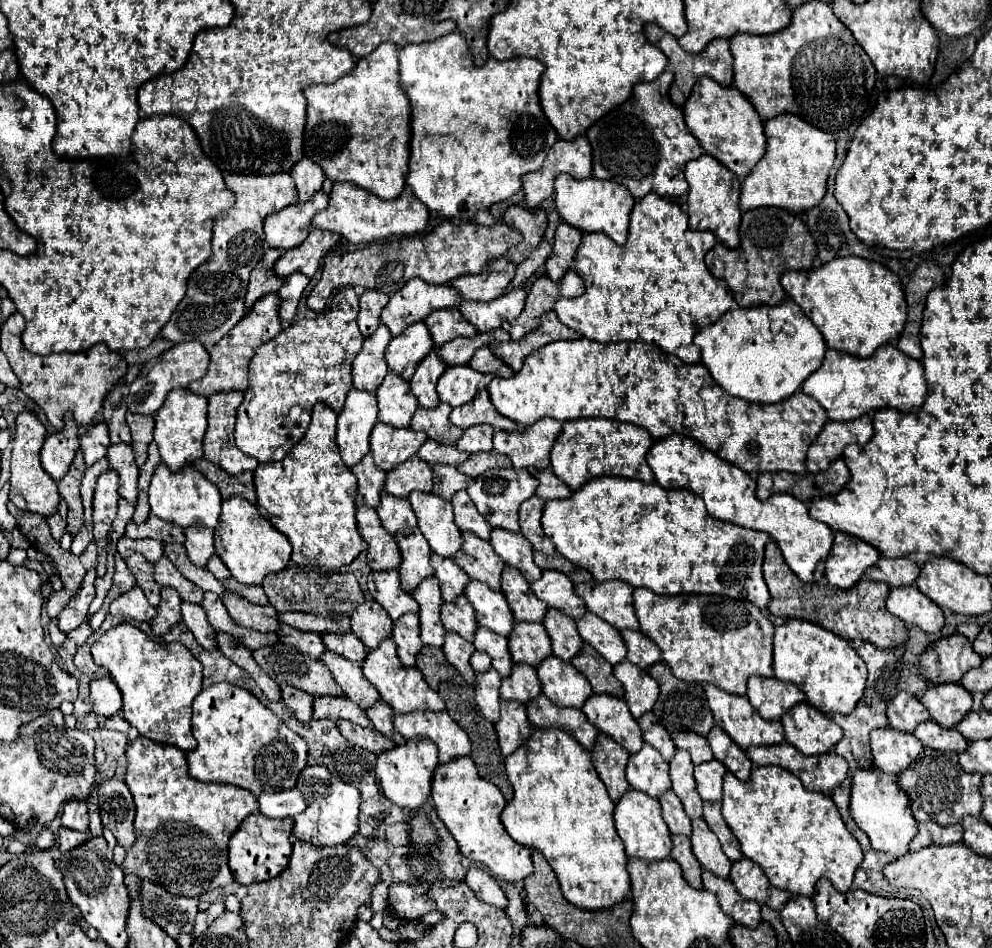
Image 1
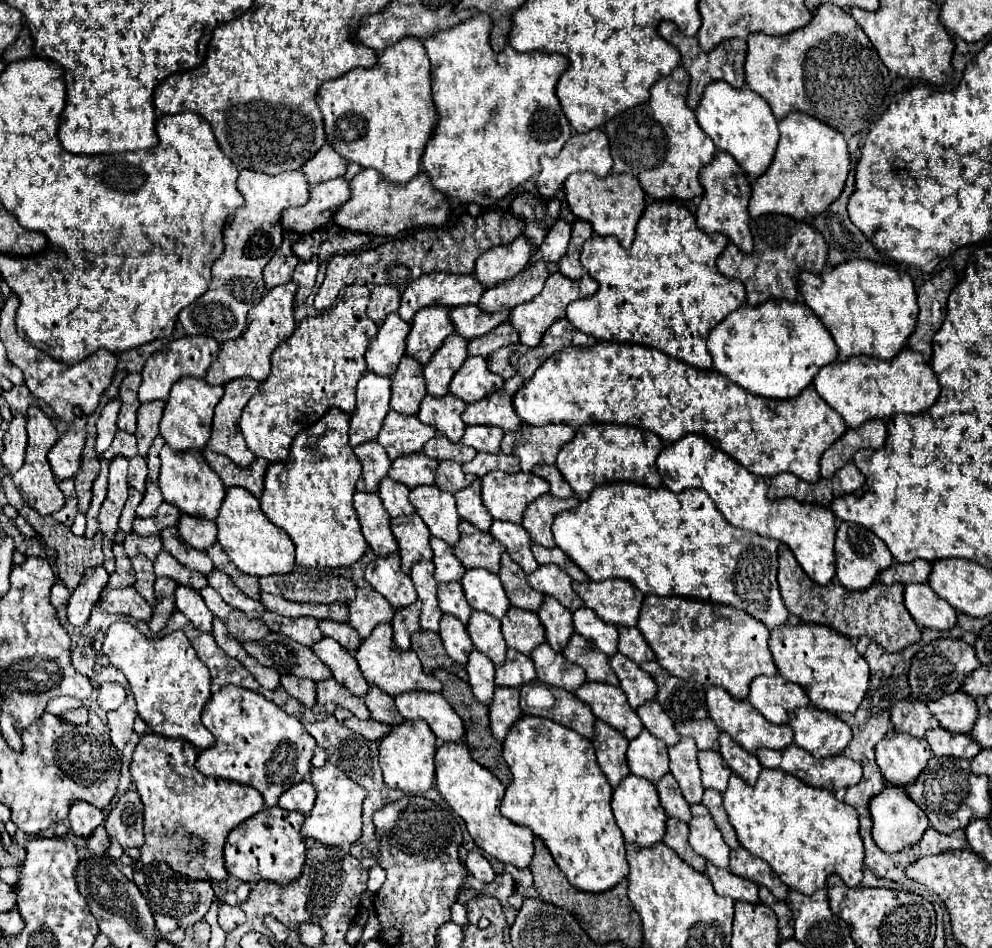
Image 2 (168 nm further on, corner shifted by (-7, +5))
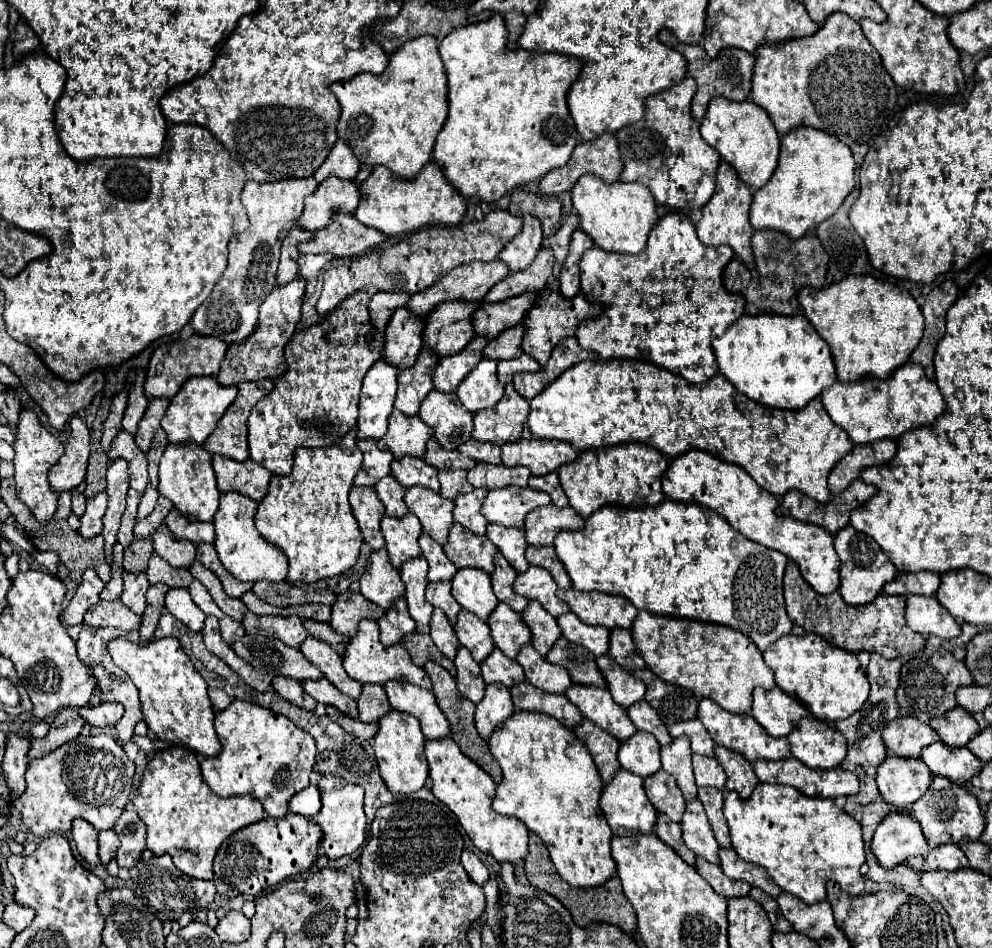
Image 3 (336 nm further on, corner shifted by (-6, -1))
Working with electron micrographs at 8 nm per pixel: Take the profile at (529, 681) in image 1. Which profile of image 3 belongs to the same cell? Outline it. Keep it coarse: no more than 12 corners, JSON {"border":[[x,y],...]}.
{"border":[[502,650],[480,662],[486,684],[510,686],[526,680],[522,666]]}

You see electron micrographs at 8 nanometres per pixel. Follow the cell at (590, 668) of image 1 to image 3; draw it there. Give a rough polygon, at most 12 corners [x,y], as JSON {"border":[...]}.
{"border":[[566,638],[546,660],[566,668],[572,682],[598,688],[606,684],[596,656]]}

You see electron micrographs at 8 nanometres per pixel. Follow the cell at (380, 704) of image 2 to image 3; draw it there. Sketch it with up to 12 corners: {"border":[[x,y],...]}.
{"border":[[362,684],[358,718],[378,722],[390,704],[380,684]]}

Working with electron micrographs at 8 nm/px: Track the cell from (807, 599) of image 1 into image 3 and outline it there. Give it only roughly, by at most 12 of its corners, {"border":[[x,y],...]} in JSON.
{"border":[[788,560],[790,620],[846,652],[912,654],[906,598],[880,594],[846,606],[822,596]]}

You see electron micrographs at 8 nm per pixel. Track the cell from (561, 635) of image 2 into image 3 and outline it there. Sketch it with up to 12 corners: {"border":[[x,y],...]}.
{"border":[[530,600],[522,620],[530,644],[544,656],[560,638],[556,618]]}

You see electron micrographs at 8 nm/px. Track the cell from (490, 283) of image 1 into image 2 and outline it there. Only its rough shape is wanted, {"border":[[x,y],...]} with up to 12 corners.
{"border":[[525,236],[495,246],[473,276],[493,288],[525,270],[533,248]]}

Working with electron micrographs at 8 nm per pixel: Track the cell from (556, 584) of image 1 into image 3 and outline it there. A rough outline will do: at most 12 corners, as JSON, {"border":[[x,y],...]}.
{"border":[[530,566],[514,580],[514,592],[538,600],[554,618],[568,612],[554,578]]}

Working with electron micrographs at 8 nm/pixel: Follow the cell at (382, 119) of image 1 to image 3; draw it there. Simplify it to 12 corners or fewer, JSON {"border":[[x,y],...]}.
{"border":[[438,40],[332,84],[338,138],[414,178],[448,118]]}

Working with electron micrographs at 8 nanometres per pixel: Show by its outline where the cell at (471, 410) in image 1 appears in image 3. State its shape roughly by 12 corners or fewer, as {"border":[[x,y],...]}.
{"border":[[506,384],[502,400],[474,414],[474,438],[508,444],[522,436],[528,402]]}

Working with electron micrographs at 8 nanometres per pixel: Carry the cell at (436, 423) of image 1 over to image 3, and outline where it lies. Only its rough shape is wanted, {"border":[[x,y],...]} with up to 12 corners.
{"border":[[432,390],[418,412],[444,450],[472,438],[458,396]]}

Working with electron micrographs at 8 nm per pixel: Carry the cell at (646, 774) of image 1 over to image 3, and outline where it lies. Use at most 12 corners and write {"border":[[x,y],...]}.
{"border":[[648,732],[620,744],[624,770],[646,778],[660,770],[660,744]]}

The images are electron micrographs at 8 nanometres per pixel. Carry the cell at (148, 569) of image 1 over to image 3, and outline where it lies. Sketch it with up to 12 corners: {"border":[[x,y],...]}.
{"border":[[124,572],[120,600],[134,614],[146,608],[148,578]]}

